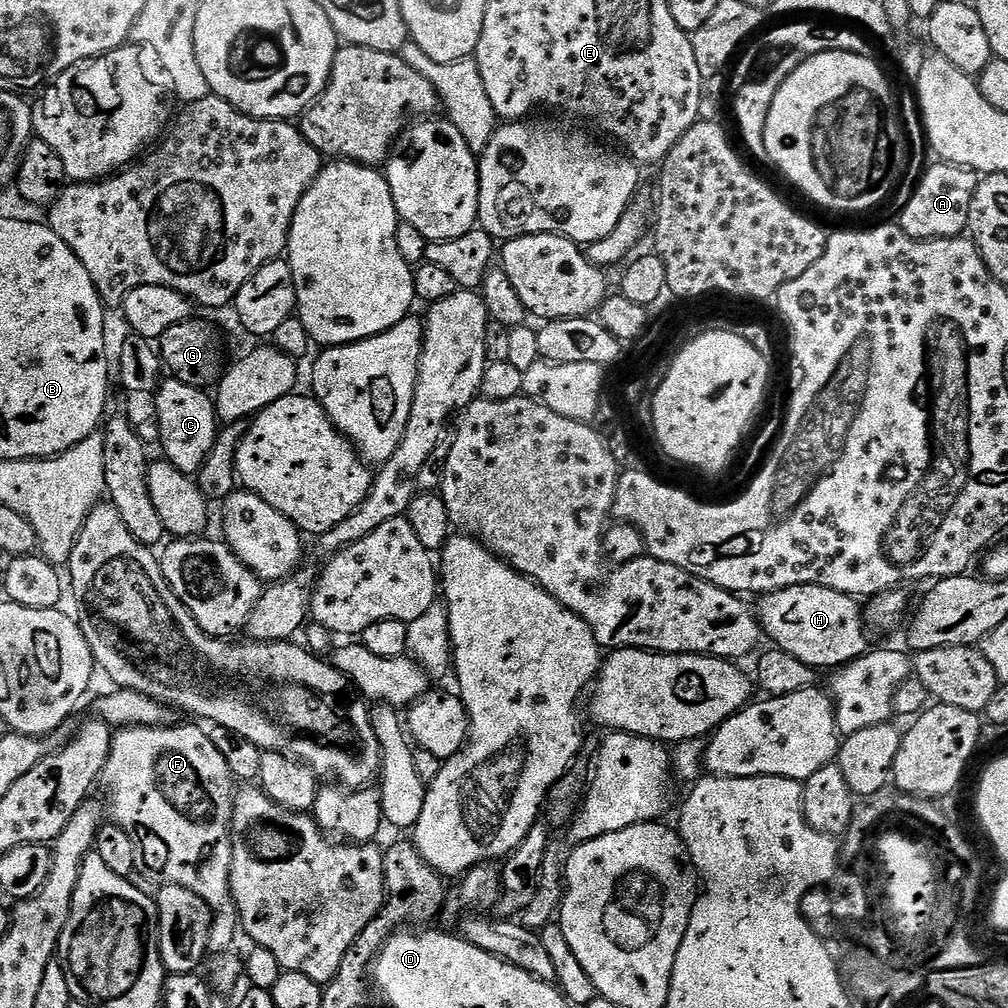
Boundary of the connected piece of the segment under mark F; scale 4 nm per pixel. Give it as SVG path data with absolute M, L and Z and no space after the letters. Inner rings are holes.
M181 723L179 726L161 726L159 728L121 728L112 737L112 745L110 746L110 758L104 767L102 784L108 787L108 812L111 823L117 824L122 830L126 830L126 834L130 834L130 838L136 844L138 860L148 871L148 876L152 880L157 880L157 885L177 884L186 890L190 890L194 894L198 894L206 901L209 910L212 912L212 929L208 935L208 946L213 953L227 953L232 943L236 940L236 932L238 936L238 917L236 915L236 903L232 897L232 887L230 886L230 866L232 865L232 801L234 799L234 777L230 766L226 766L226 758L222 758L222 754L218 754L218 746L214 746L214 742L210 742L207 731L202 727L191 728L190 725Z

